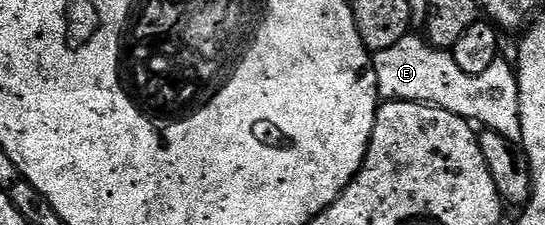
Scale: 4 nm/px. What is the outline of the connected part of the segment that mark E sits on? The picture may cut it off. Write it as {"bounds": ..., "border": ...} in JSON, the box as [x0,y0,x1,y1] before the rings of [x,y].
{"bounds":[374,33,523,144],"border":[[[408,33],[401,41],[397,41],[397,45],[389,45],[389,49],[374,52],[380,100],[426,103],[429,99],[427,91],[435,91],[434,106],[476,124],[483,123],[479,125],[488,131],[501,133],[501,137],[518,144],[523,137],[519,116],[519,80],[512,64],[510,67],[506,58],[500,57],[493,61],[493,65],[489,65],[489,69],[485,69],[485,73],[461,73],[450,50],[432,47],[420,36],[419,39],[415,33]]]}

